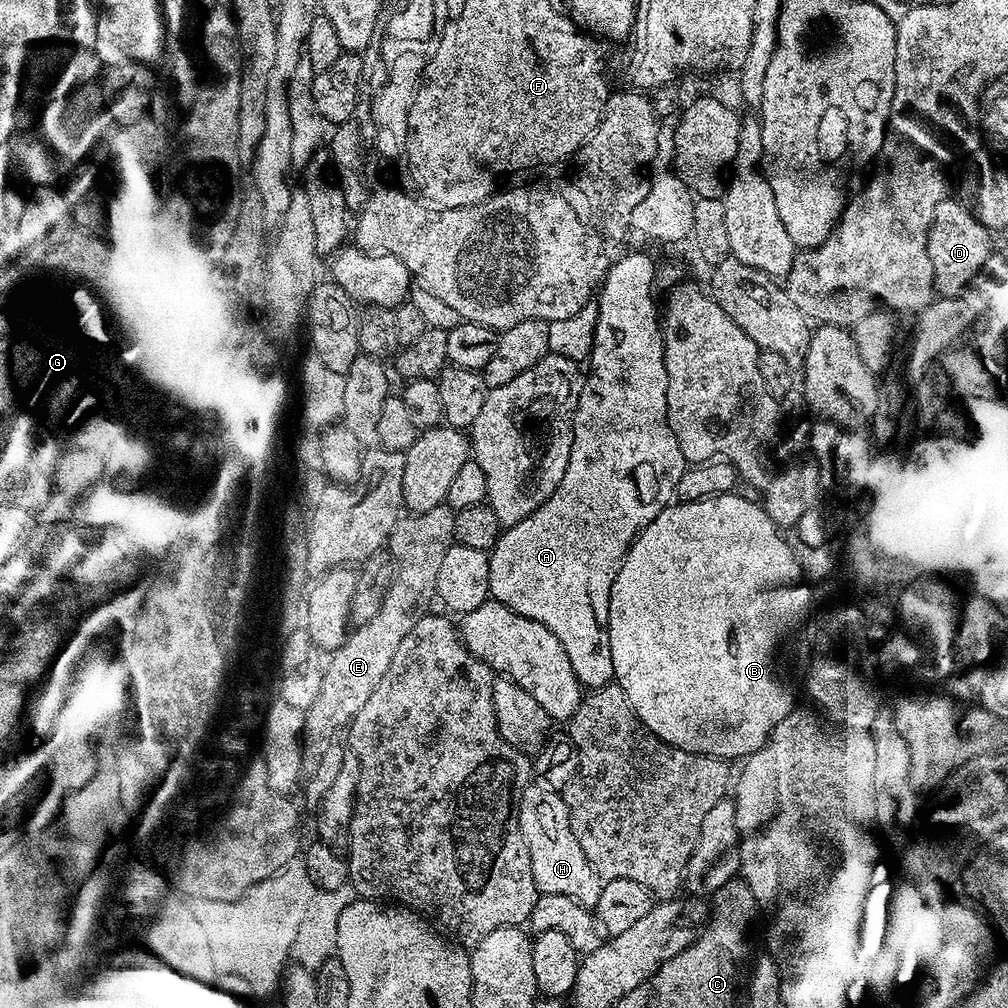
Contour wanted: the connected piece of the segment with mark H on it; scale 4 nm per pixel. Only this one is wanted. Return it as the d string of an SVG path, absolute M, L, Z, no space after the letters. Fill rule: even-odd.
M543 782L529 783L520 799L518 826L530 854L530 870L534 874L537 893L566 894L566 898L574 898L583 908L595 909L604 884L594 866L586 862L578 838L574 838L563 795Z

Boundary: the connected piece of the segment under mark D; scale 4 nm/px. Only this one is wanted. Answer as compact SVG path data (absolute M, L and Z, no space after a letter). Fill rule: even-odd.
M955 198L943 200L934 210L934 222L928 231L928 253L930 266L934 266L934 286L937 297L957 296L968 286L979 271L988 255L994 251L993 233L967 207Z

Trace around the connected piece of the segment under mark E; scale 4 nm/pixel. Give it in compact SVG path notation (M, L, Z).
M443 503L434 506L434 510L405 515L397 522L386 548L393 561L400 560L400 565L397 568L395 565L381 609L370 622L349 631L343 646L331 655L324 670L322 691L314 706L304 713L304 733L300 736L300 745L305 773L318 770L318 762L322 762L326 750L338 743L358 710L366 706L366 698L374 694L374 686L378 686L386 670L390 670L390 658L394 658L398 646L402 646L402 638L410 634L410 630L414 630L416 623L429 611L428 603L437 599L438 570L446 550L454 543L455 517L456 513Z

